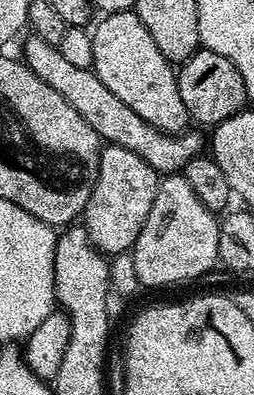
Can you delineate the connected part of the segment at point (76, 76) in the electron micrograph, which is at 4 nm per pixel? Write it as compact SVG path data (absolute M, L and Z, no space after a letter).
M34 36L28 39L23 46L23 54L21 53L22 61L26 62L41 80L45 80L45 84L49 84L53 92L61 92L61 96L65 96L65 100L73 104L73 108L77 108L77 113L85 119L85 124L89 124L89 128L93 128L93 132L97 132L104 143L129 148L129 152L137 152L141 160L148 162L163 176L182 171L183 165L193 160L204 149L204 135L202 138L199 134L191 134L192 132L167 134L163 130L153 128L148 122L141 120L141 116L137 116L137 112L133 112L129 104L117 100L117 96L113 96L113 92L109 92L109 88L101 84L94 69L82 70L77 63L70 62L62 54L64 51L60 47L45 44L45 40Z

